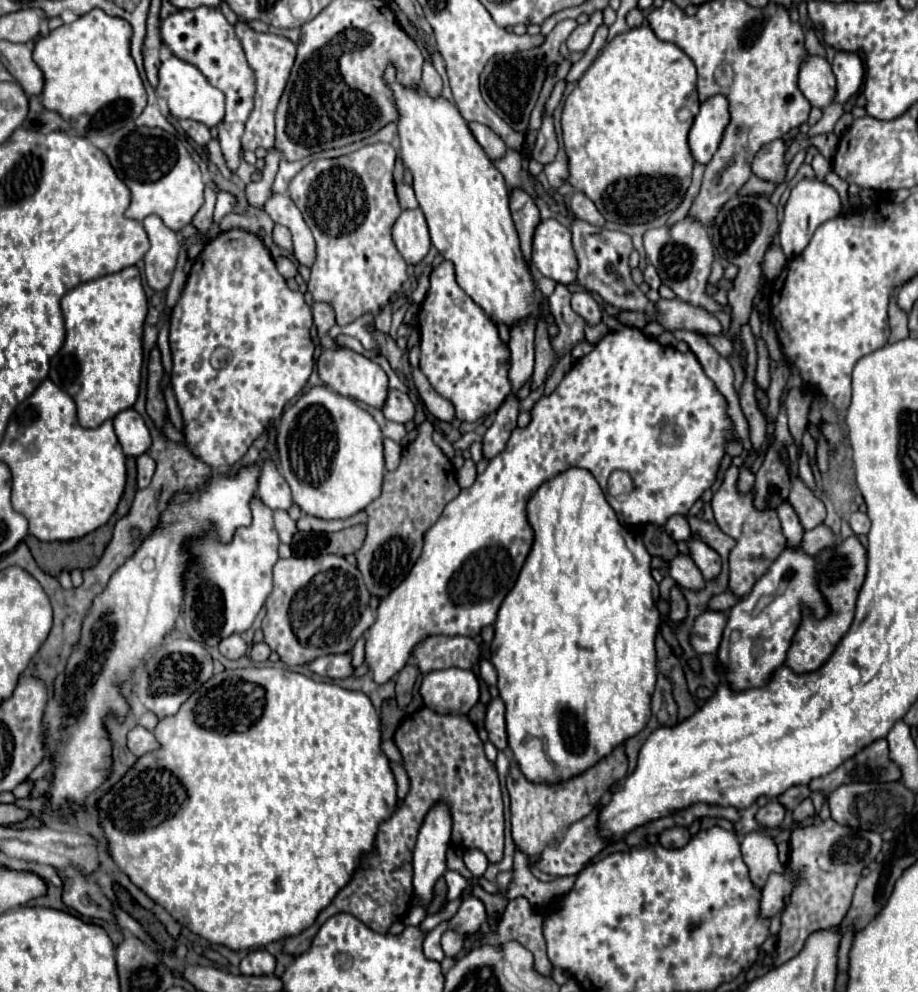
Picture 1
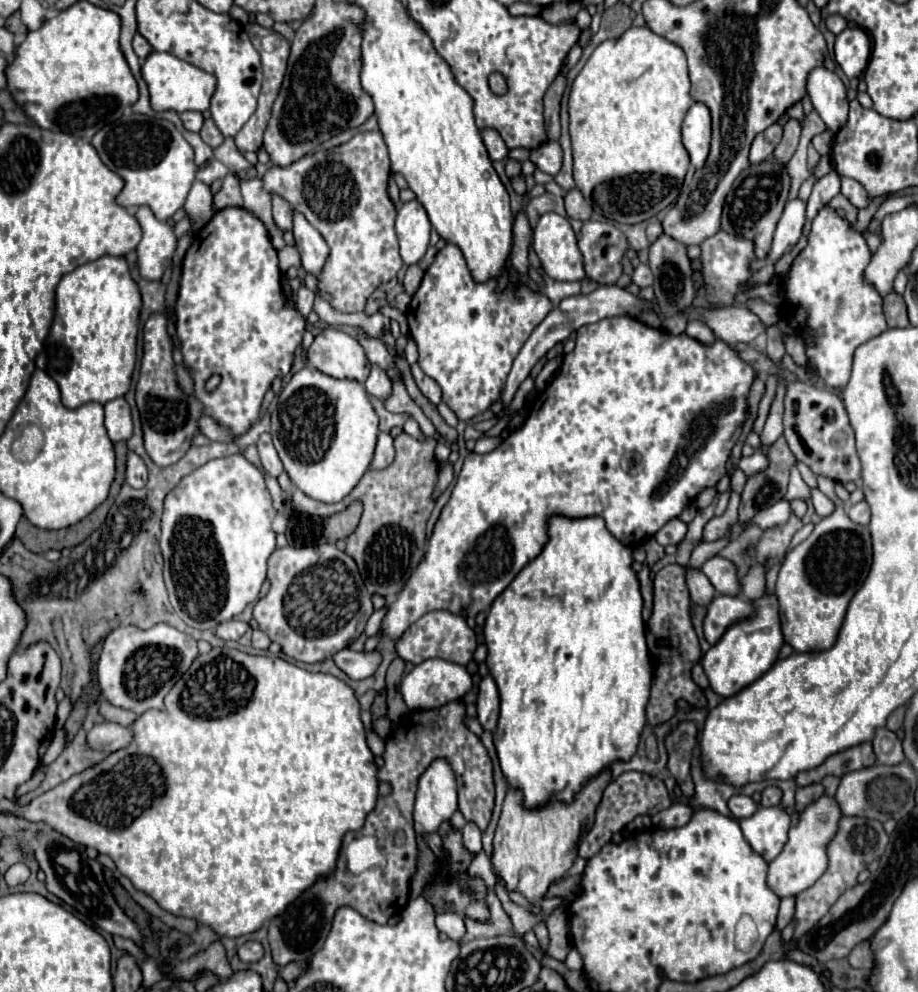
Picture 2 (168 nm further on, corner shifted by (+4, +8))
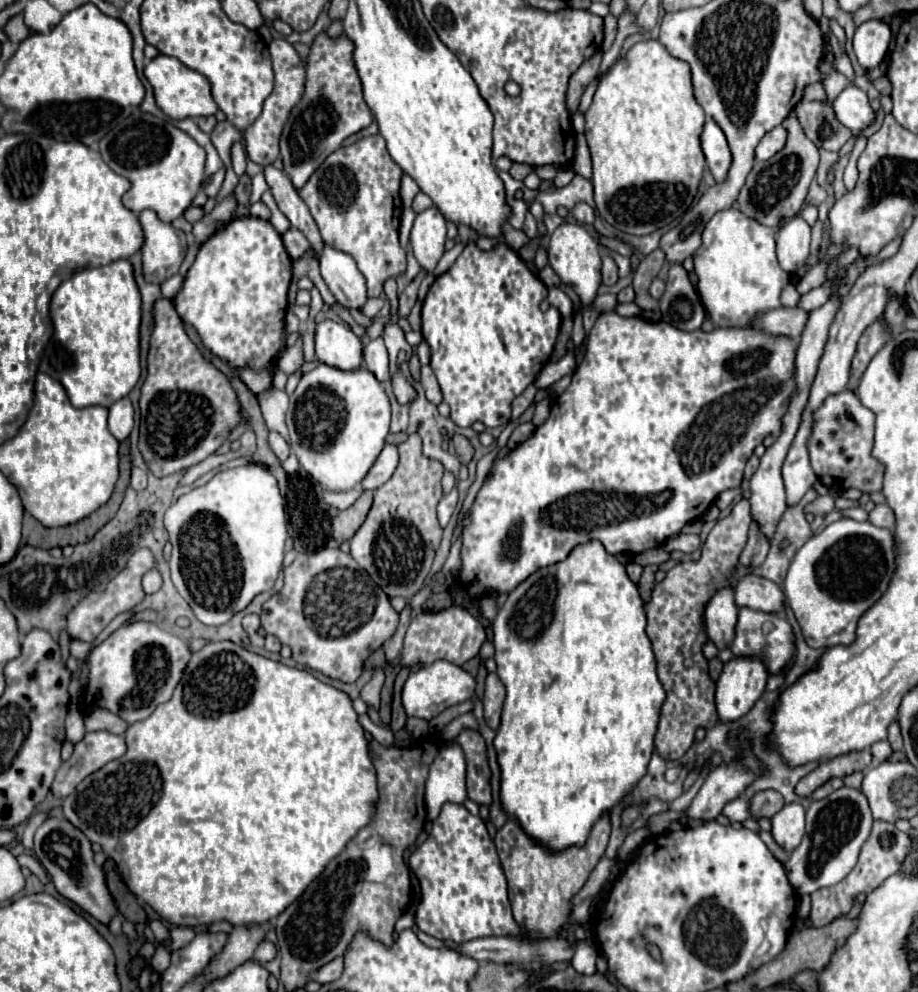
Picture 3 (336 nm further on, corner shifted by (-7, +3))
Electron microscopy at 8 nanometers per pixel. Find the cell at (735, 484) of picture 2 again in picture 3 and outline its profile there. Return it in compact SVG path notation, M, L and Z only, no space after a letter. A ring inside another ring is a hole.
M732 587L720 589L706 607L706 633L718 651L732 645L734 627L738 619L738 605L734 603Z

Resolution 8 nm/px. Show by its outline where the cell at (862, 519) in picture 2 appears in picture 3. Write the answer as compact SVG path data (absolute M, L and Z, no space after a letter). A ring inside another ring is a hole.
M876 505L874 511L870 513L868 521L876 527L886 527L886 529L894 529L896 527L896 517L894 511L888 505Z

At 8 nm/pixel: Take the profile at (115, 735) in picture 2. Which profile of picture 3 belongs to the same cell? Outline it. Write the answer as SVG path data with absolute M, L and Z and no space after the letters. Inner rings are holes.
M108 731L86 733L84 739L76 743L70 759L64 761L56 771L56 779L50 787L52 795L58 799L68 797L84 777L92 775L108 761L118 759L124 753L126 753L124 737L112 735Z

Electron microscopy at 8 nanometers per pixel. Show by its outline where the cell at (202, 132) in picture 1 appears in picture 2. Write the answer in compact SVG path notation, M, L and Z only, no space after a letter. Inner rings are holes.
M183 112L181 114L181 122L187 130L191 132L199 132L201 126L203 126L203 116L199 112Z

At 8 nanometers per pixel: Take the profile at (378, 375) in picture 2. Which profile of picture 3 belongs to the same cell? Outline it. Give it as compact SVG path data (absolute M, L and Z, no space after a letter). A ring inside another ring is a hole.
M380 337L376 341L370 341L368 345L364 345L362 357L364 357L366 369L372 371L378 381L388 379L388 353L386 353L384 341Z

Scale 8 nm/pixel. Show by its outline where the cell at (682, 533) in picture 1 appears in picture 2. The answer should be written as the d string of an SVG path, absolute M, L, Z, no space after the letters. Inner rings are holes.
M673 518L655 534L655 540L661 546L669 546L669 544L679 544L685 538L685 534L687 534L687 524L681 522L679 518Z

